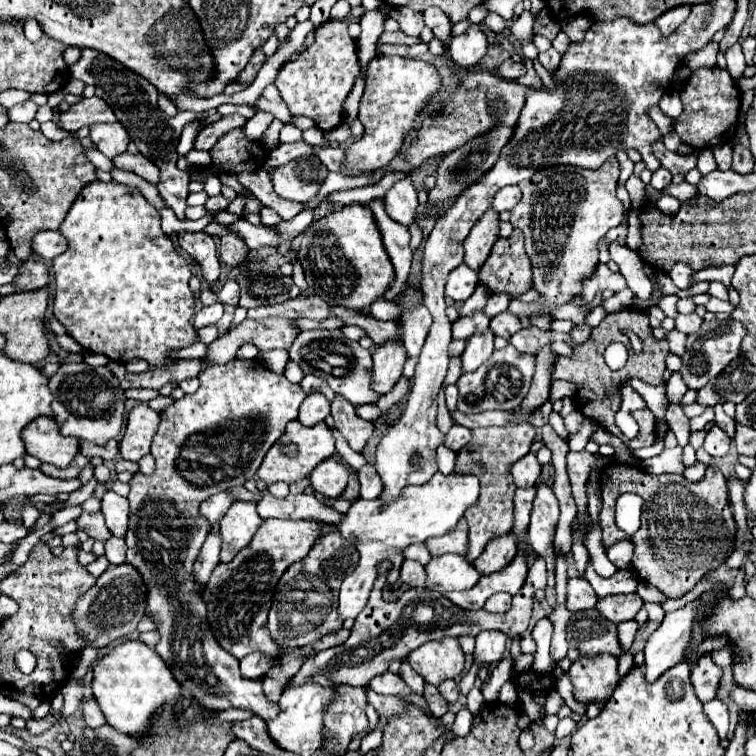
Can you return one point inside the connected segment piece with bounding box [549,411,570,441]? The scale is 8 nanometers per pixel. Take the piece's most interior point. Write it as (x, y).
(556, 421)

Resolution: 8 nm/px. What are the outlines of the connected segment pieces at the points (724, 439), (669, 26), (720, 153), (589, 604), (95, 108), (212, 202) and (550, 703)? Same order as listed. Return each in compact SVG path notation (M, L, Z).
M713 425L713 427L707 431L703 449L705 449L707 453L711 453L713 457L723 457L723 455L729 451L729 437L725 435L723 429L719 429L717 425Z
M673 7L673 11L665 11L661 19L655 19L655 25L661 29L663 35L671 35L687 17L691 7Z
M721 145L713 149L715 159L717 159L717 167L721 171L729 171L731 169L731 159L733 159L733 149L729 145Z
M573 577L567 581L567 609L569 611L593 609L595 603L597 603L597 595L587 579Z
M83 97L79 103L71 105L69 111L61 113L59 117L59 127L67 131L77 131L85 125L93 123L113 123L117 117L113 115L113 109L101 99L101 97Z
M222 195L209 197L205 203L205 207L208 211L223 211L226 210L230 201L225 199Z
M549 693L549 695L547 695L547 703L545 703L545 711L547 711L549 715L555 715L563 705L565 705L565 699L563 699L561 695Z

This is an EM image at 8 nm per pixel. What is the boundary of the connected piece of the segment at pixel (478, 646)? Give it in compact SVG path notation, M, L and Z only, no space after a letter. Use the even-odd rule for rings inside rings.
M483 631L475 637L475 661L473 661L473 667L479 669L479 667L489 667L493 663L499 663L501 661L501 653L505 651L505 633L501 631Z

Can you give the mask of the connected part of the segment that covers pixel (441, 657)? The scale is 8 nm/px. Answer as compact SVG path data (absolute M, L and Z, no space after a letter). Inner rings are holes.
M457 639L429 641L417 647L417 651L411 651L407 659L425 683L435 687L439 687L445 679L459 677L465 667L465 653Z

